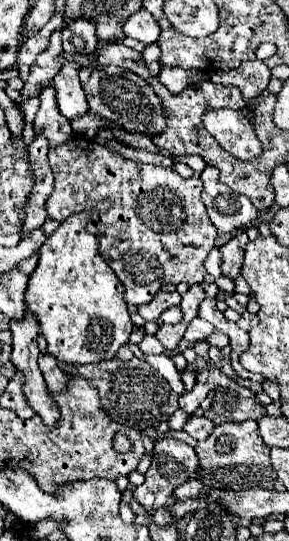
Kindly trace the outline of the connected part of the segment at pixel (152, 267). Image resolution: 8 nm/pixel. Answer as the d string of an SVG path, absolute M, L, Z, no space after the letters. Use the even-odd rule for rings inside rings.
M72 137L68 143L64 143L64 147L48 151L48 163L54 173L54 189L46 201L48 219L62 223L68 219L68 215L92 209L98 211L98 217L90 219L98 239L98 253L124 285L126 303L150 303L166 283L196 285L204 281L204 261L214 249L218 233L216 227L212 227L212 221L208 219L206 207L200 199L204 189L200 179L182 179L174 169L130 161L86 137Z

